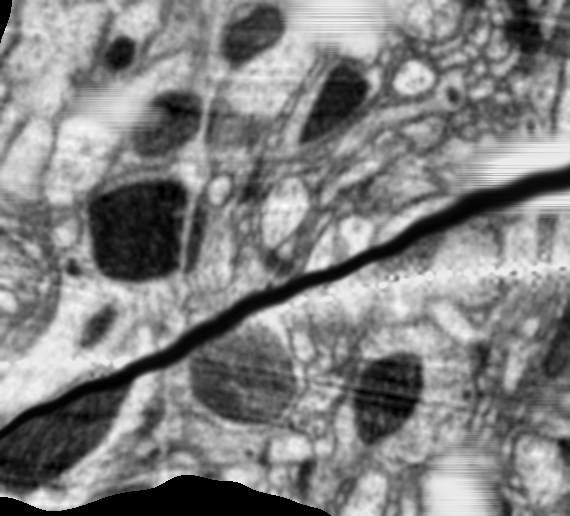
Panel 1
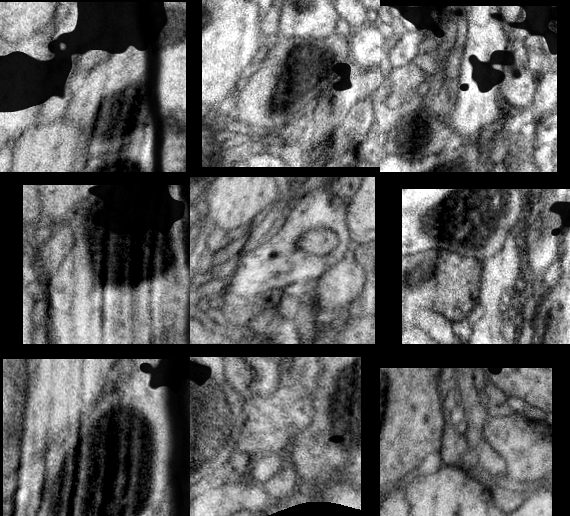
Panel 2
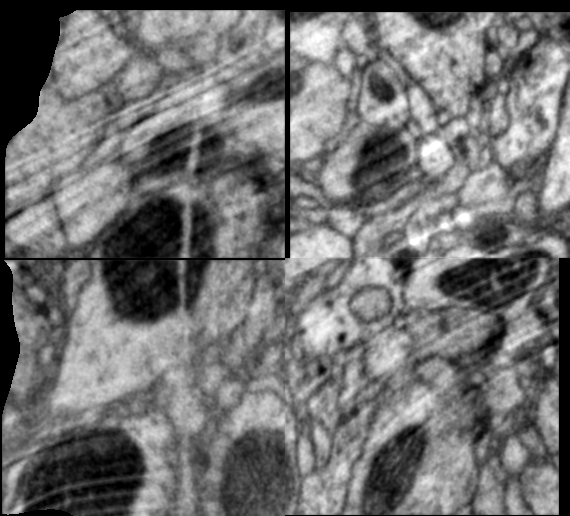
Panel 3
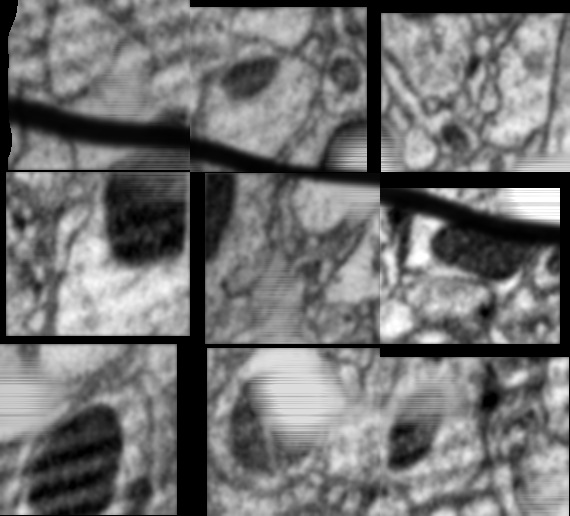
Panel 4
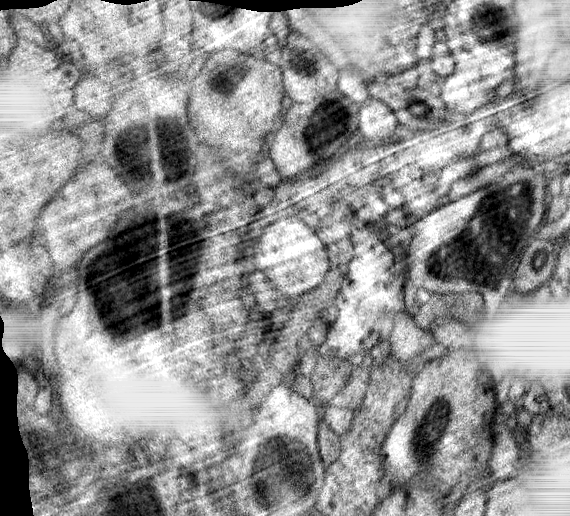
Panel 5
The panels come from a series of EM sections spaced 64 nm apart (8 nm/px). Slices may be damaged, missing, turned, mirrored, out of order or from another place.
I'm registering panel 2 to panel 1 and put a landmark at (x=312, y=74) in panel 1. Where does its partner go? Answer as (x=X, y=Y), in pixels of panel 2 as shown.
(x=253, y=59)

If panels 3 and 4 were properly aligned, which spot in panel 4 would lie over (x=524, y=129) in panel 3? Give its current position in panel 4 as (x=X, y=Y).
(x=518, y=106)

